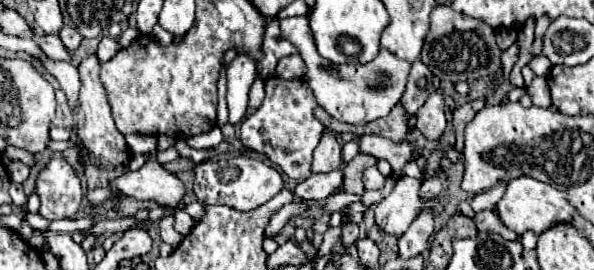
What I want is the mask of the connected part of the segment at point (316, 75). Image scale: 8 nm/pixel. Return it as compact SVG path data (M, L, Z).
M307 16L279 20L279 26L281 26L281 38L295 44L305 60L307 84L311 86L317 104L333 118L349 124L367 124L371 120L385 118L391 112L391 108L401 102L411 70L411 64L407 60L397 58L387 48L381 48L379 54L369 64L359 64L339 70L335 64L325 62L325 58L317 54Z

